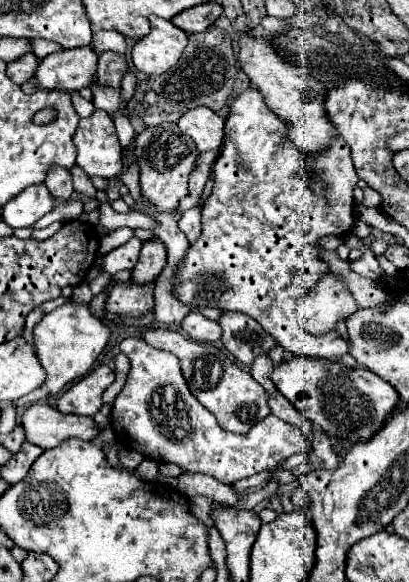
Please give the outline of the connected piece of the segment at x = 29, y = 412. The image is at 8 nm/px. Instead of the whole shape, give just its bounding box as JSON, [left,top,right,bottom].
[20,404,98,448]

